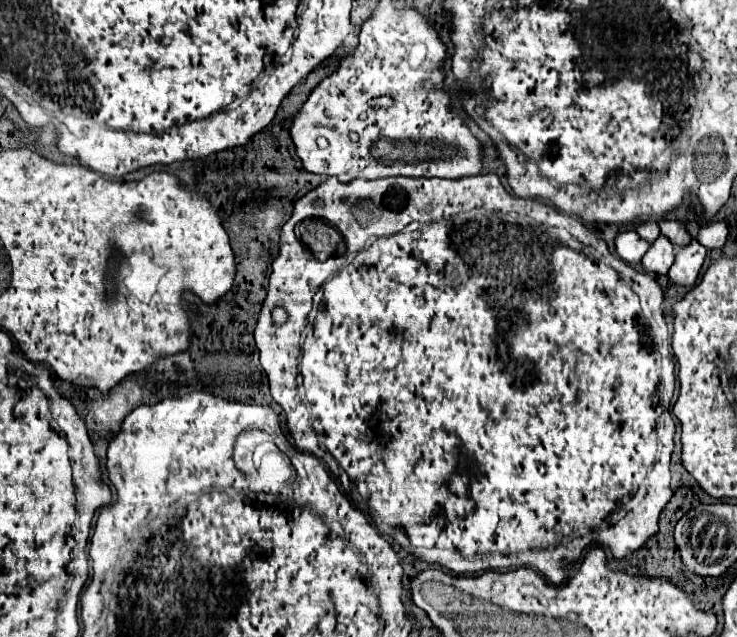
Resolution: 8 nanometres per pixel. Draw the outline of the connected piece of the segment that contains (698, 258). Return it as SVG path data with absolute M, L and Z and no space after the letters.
M693 237L687 247L679 247L675 255L675 263L669 269L671 281L677 285L693 285L703 267L707 249Z

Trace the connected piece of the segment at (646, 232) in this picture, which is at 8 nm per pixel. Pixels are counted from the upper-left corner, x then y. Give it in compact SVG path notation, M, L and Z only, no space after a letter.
M647 219L647 221L643 221L643 223L639 223L637 227L635 227L635 231L645 239L645 241L655 241L655 237L659 237L659 225L657 225L657 221L653 221L653 219Z

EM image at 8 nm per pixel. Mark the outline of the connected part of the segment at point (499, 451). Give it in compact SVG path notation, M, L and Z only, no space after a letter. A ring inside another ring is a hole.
M487 173L487 175L475 175L475 177L465 177L465 179L457 179L457 181L449 181L449 179L411 179L411 177L387 177L387 178L384 178L384 179L375 179L375 180L365 180L365 179L355 179L355 181L353 181L353 183L347 183L347 185L343 185L343 183L341 183L341 181L337 181L337 179L335 179L335 177L329 177L329 179L327 179L327 181L325 181L325 183L321 183L321 185L319 185L319 187L315 187L315 189L311 189L311 191L309 191L309 193L305 193L305 195L303 195L303 197L301 197L301 199L299 199L299 201L297 201L297 203L295 203L295 209L293 209L293 215L291 215L291 219L289 219L289 221L287 221L287 223L285 223L285 225L283 225L283 229L281 229L281 243L279 243L279 255L277 255L277 259L275 259L275 261L273 261L273 273L271 273L271 277L269 277L269 289L267 289L267 297L265 297L265 301L263 301L263 307L261 307L261 311L259 311L259 319L257 319L257 325L255 325L255 331L254 331L254 338L255 338L255 342L256 342L256 347L257 347L257 349L258 349L258 350L259 350L259 360L260 360L260 364L261 364L261 367L263 367L263 371L265 371L265 373L267 373L267 379L269 379L269 387L271 387L271 397L273 397L273 399L275 399L275 401L277 401L277 403L279 403L279 405L281 405L281 407L283 407L283 409L285 409L285 415L287 415L287 425L289 425L289 431L291 431L291 433L293 433L293 437L295 437L295 443L297 443L297 449L301 449L301 451L309 451L309 453L313 453L313 455L317 455L317 457L319 457L319 459L323 459L323 461L325 461L325 463L331 463L331 455L333 455L333 457L335 457L335 459L337 459L337 463L339 463L339 465L341 465L341 467L343 467L343 471L347 471L347 475L349 475L349 479L353 479L353 483L355 483L355 485L357 485L357 489L359 489L359 493L361 493L361 495L363 495L363 499L367 499L367 505L369 505L369 507L373 507L373 509L375 509L375 511L377 511L377 513L379 513L379 517L381 517L381 521L383 521L383 523L387 523L387 525L389 525L389 527L391 527L391 529L395 529L395 531L401 531L401 533L403 533L403 535L405 535L405 537L407 537L407 541L409 541L409 545L403 545L403 547L405 547L405 551L407 551L407 553L411 553L411 555L417 555L417 557L419 557L419 559L425 559L425 561L429 561L429 563L439 563L439 565L443 565L443 567L447 567L447 569L449 569L449 571L453 571L453 573L457 573L457 575L461 575L461 573L479 573L479 571L495 571L495 569L517 569L517 567L531 567L531 569L535 569L535 571L539 571L539 573L543 573L543 575L545 575L545 577L547 577L547 579L549 579L549 581L551 581L551 583L553 583L553 585L557 585L557 583L561 583L561 579L565 579L565 577L567 577L567 575L569 575L569 569L571 569L571 565L573 565L573 563L575 563L575 561L577 561L577 559L579 559L579 557L581 557L581 553L583 553L583 549L587 549L587 547L589 547L589 545L591 545L591 543L595 543L595 541L599 541L599 533L607 533L607 535L611 535L611 553L613 553L613 557L615 557L615 559L623 559L623 557L625 557L625 555L629 555L629 553L633 553L633 551L637 551L637 549L639 549L639 547L641 547L641 545L643 545L643 543L645 543L645 541L647 541L647 539L649 539L649 537L651 537L651 535L655 535L655 531L657 531L657 519L659 519L659 513L661 513L661 509L663 509L663 507L665 507L665 505L667 505L667 501L669 501L669 499L671 499L671 495L673 495L673 491L671 491L671 487L669 487L669 481L671 481L671 473L669 473L669 461L671 461L671 453L673 453L673 435L675 435L675 423L673 423L673 417L671 417L671 411L669 411L669 407L671 407L671 397L673 397L673 389L675 389L675 377L673 377L673 357L671 357L671 333L669 333L669 327L668 327L668 325L667 325L667 322L666 322L666 319L665 319L665 316L664 316L664 313L661 313L661 303L663 303L663 291L661 291L661 287L659 287L659 285L657 285L657 281L656 281L656 278L655 278L655 276L653 276L653 277L652 277L652 275L651 275L651 274L649 274L649 273L645 273L645 272L644 272L644 273L640 273L640 272L638 272L638 271L636 271L636 270L635 270L635 269L633 269L633 268L632 268L632 269L631 269L631 267L629 267L629 265L627 265L627 263L625 263L625 261L621 261L621 259L617 259L617 257L613 257L613 255L609 255L609 249L607 249L607 243L605 243L605 241L603 241L603 239L601 239L601 237L599 237L599 235L597 235L597 233L595 233L595 231L591 231L591 229L589 229L589 227L585 227L585 225L583 225L583 223L581 223L581 221L579 221L579 219L577 219L577 217L573 217L573 215L567 215L567 213L563 213L563 211L559 211L559 209L555 209L555 207L551 207L551 205L545 205L545 203L541 203L541 201L535 201L535 199L529 199L529 213L527 213L527 199L521 199L521 197L515 197L515 195L513 195L513 197L511 197L511 195L509 195L509 193L507 193L507 191L505 191L505 187L503 187L503 185L501 185L501 181L499 181L499 177L497 177L497 175L495 175L495 173ZM307 219L317 219L317 221L321 221L321 225L323 225L323 227L329 227L329 229L331 229L331 227L337 227L337 233L339 233L339 241L337 241L337 239L335 239L335 231L333 231L333 229L331 229L331 231L329 231L329 233L331 233L331 235L329 235L329 237L327 237L327 239L331 239L331 241L327 241L327 243L329 243L329 247L327 247L327 253L329 253L329 255L327 255L327 257L323 257L323 259L321 259L321 257L319 257L319 255L317 255L317 251L313 251L313 249L311 249L311 247L309 247L309 245L307 245L307 243L303 243L303 241L301 241L301 239L299 239L299 237L297 237L297 235L295 235L295 227L297 227L297 225L307 225ZM369 225L379 225L379 235L387 235L387 233L391 233L391 227L393 227L393 231L401 231L401 233L395 233L395 235L389 235L389 237L377 237L377 235L371 235L371 237L369 237L369 239L367 239L367 241L365 241L365 245L363 245L363 239L365 239L365 235L367 235L367 231L365 231L365 229L369 229ZM275 307L283 307L283 309L285 309L285 311L287 311L287 321L285 321L285 323L283 323L283 325L275 325L275 323L273 323L273 319L271 319L271 311L273 311L273 309L275 309ZM307 323L309 323L309 325L311 325L311 329L309 329L309 333L307 333L307 337L305 337L305 341L303 341L303 351L301 351L301 361L299 361L299 339L301 339L301 331L303 331L303 329L305 329L305 325L307 325ZM299 373L301 373L301 375L303 375L303 385L305 385L305 397L307 397L307 399L301 399L301 397L299 397L299 391L297 391L297 375L299 375ZM461 537L463 537L463 539L473 539L473 545L469 545L469 553L467 553L467 547L465 547L465 553L461 553L461 545L457 545L457 543L455 543L455 539L461 539Z

